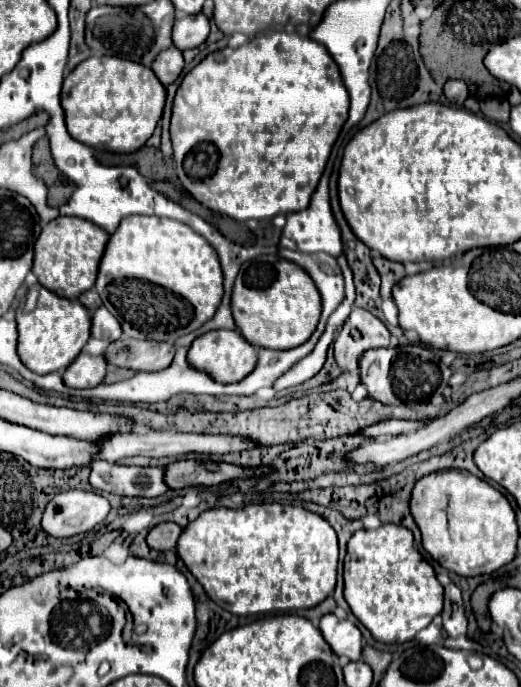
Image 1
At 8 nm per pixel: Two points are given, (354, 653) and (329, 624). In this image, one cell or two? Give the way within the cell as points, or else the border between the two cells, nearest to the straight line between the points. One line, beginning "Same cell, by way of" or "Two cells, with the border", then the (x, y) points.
Same cell, by way of (333, 641)

